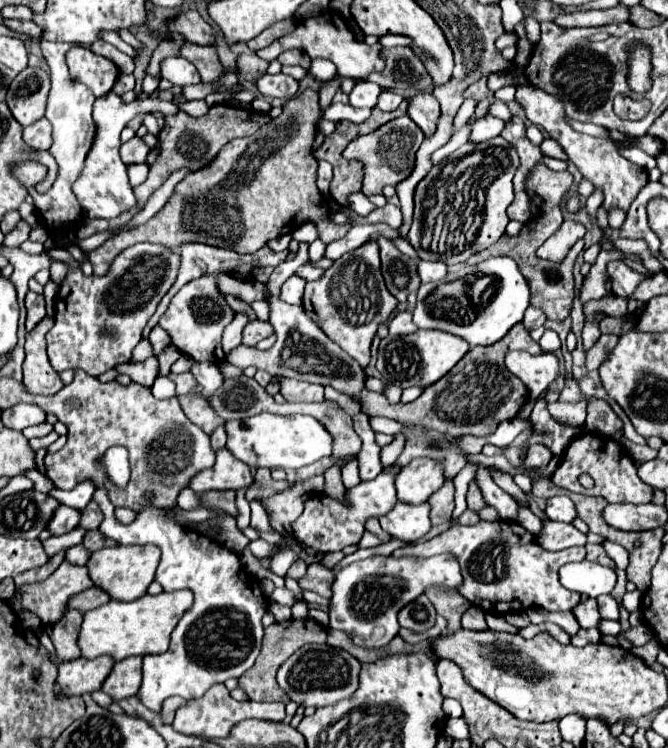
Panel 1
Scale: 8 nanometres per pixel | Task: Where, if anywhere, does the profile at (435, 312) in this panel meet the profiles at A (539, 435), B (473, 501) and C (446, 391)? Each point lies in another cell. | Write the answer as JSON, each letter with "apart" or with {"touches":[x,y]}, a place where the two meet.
{"A":"apart","B":"apart","C":{"touches":[498,340]}}

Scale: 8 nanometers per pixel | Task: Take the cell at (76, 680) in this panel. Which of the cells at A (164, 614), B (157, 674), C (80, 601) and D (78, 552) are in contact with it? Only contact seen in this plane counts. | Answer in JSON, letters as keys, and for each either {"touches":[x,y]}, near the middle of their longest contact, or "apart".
{"A":{"touches":[99,656]},"B":"apart","C":"apart","D":"apart"}

